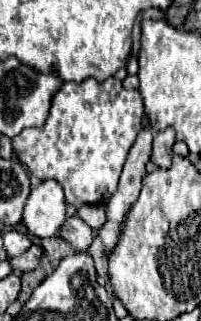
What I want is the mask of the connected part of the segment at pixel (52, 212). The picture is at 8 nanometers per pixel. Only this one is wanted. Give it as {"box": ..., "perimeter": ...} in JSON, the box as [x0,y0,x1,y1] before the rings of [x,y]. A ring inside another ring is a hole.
{"box":[22,180,64,236],"perimeter":[[[44,180],[40,186],[32,188],[22,212],[22,224],[28,228],[32,236],[56,236],[64,218],[64,192],[60,190],[60,184],[56,180]]]}

